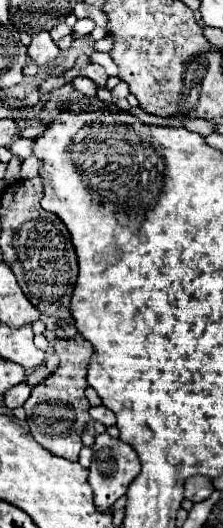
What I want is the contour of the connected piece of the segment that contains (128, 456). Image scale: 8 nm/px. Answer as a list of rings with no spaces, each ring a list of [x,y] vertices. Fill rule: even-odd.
[[[102,433],[102,435],[96,437],[96,443],[94,443],[92,451],[94,451],[94,457],[92,457],[88,481],[90,481],[92,489],[94,489],[96,507],[100,511],[104,511],[104,509],[110,509],[114,505],[114,501],[126,493],[132,479],[140,473],[140,461],[138,461],[136,451],[132,451],[130,445],[122,443],[120,439],[110,437],[108,433]]]

